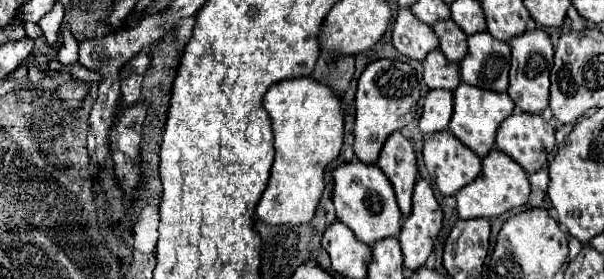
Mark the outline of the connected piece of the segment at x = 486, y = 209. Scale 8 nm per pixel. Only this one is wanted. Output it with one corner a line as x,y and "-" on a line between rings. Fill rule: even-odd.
493,148
483,158
483,170
481,174
467,186
463,186
457,194
457,212
459,218
495,218
511,208
523,206
529,200
529,180
527,172
513,162
511,156
503,154
501,150

